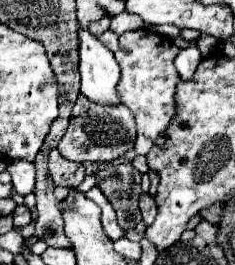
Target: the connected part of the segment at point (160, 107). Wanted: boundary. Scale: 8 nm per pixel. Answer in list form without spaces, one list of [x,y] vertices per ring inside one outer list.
[[[150,29],[128,31],[120,35],[120,49],[114,53],[122,69],[122,79],[117,85],[117,94],[121,104],[134,113],[136,155],[146,155],[150,147],[154,145],[156,137],[166,129],[166,125],[174,117],[174,87],[180,79],[174,67],[176,53],[178,53],[178,47],[168,37],[156,35]]]

